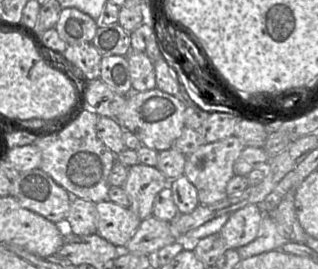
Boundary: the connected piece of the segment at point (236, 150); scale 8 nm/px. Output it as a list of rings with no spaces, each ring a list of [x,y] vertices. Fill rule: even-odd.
[[[230,136],[213,143],[205,143],[192,154],[185,155],[184,175],[196,187],[200,204],[214,204],[227,197],[227,184],[235,175],[234,163],[244,148],[245,146],[236,136]]]

